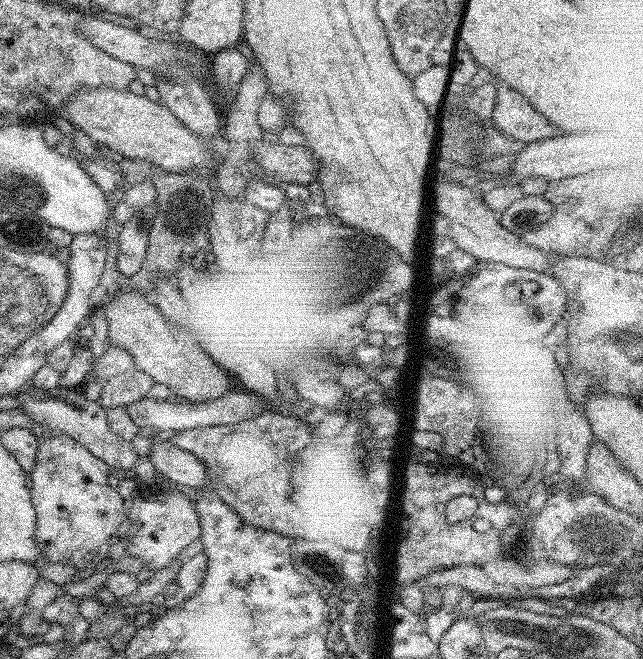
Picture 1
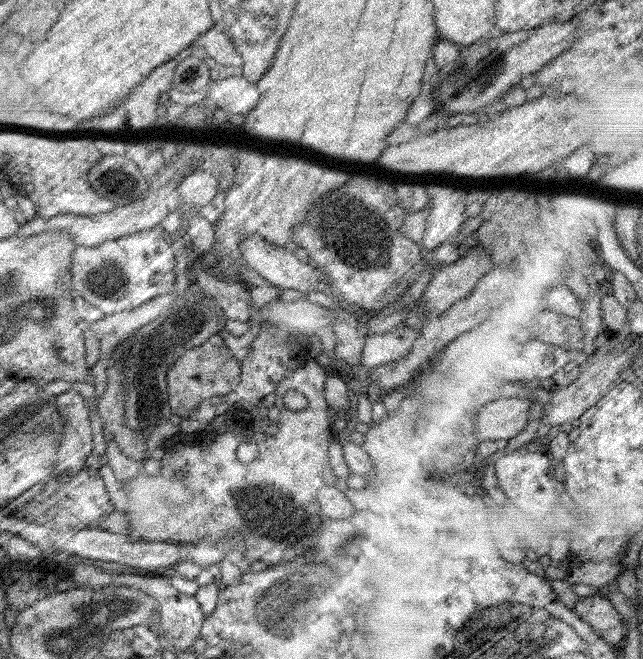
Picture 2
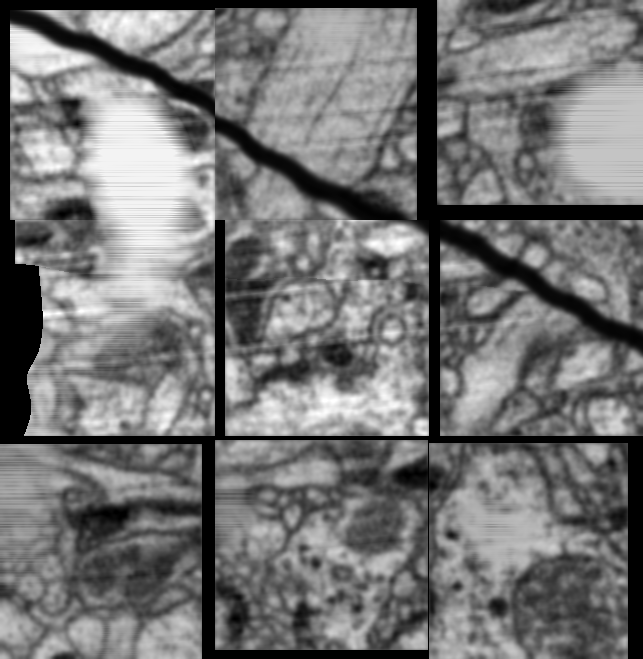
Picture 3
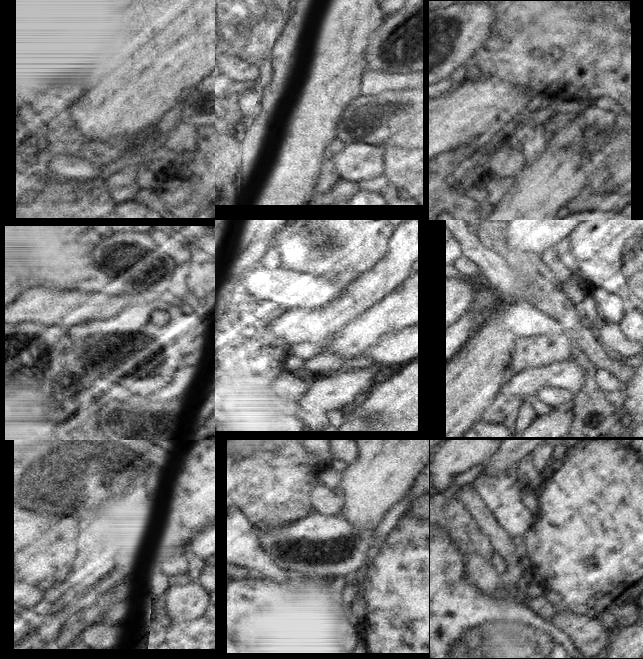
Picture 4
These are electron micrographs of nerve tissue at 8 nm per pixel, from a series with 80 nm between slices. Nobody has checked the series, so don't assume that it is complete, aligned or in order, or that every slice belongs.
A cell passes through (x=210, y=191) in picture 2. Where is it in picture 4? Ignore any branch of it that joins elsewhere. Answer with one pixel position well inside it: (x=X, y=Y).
(x=204, y=276)

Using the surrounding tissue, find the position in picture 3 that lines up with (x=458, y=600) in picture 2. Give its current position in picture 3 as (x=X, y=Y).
(x=516, y=554)

